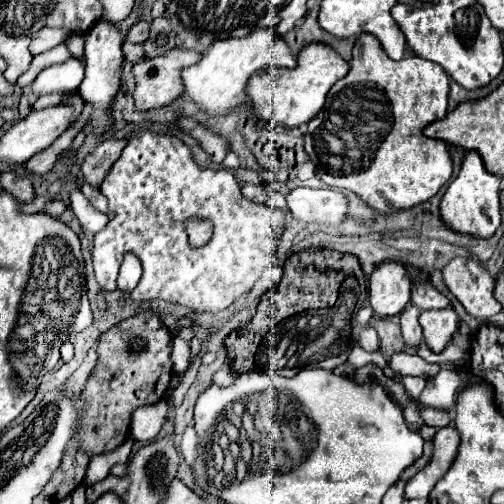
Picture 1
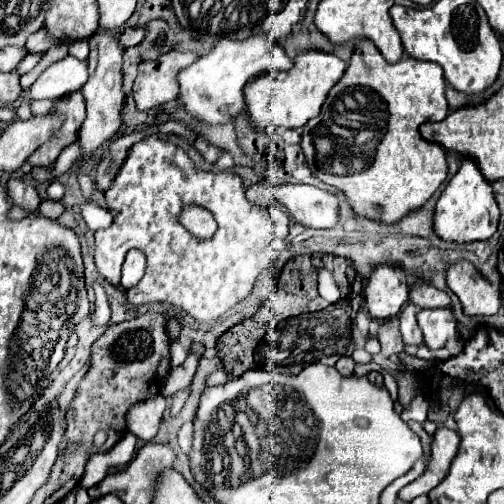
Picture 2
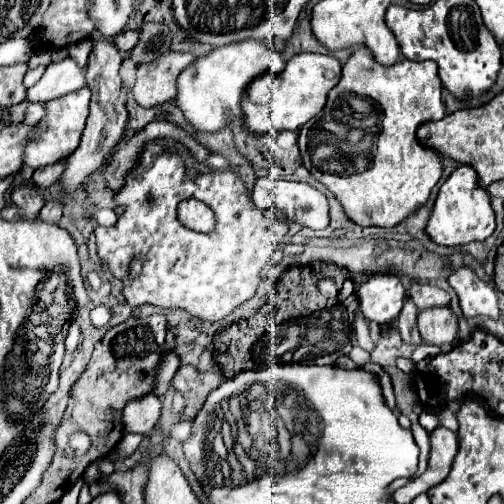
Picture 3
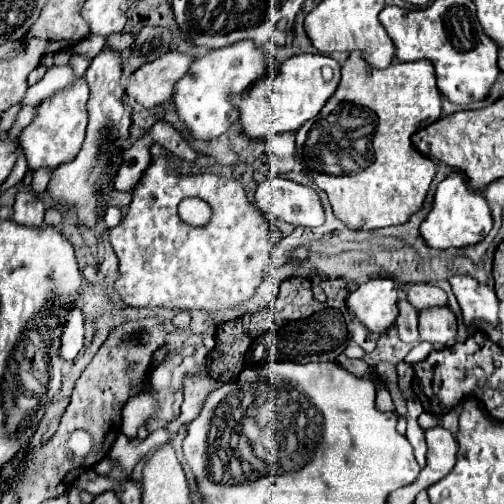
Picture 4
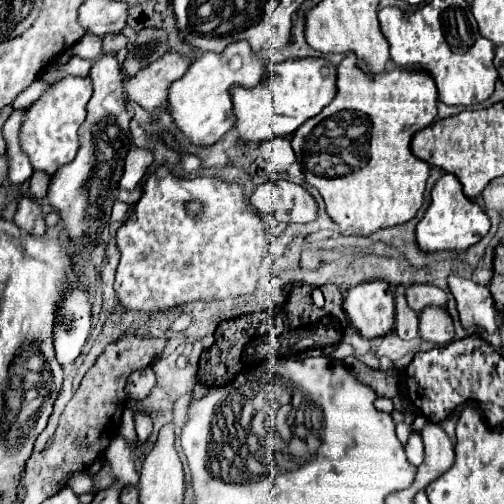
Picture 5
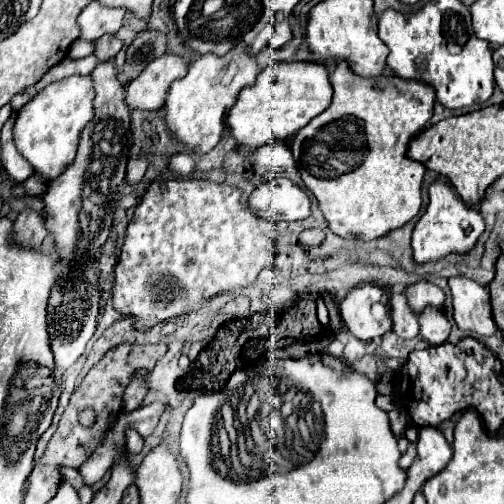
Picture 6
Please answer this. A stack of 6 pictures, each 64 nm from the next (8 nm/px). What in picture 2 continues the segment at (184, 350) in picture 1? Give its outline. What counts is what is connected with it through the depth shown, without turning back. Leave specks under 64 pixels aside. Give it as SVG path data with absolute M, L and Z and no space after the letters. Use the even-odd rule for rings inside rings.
M176 340L176 342L172 344L172 352L170 352L170 362L172 362L172 366L182 366L184 360L186 360L186 356L188 356L188 348L182 346L182 344Z

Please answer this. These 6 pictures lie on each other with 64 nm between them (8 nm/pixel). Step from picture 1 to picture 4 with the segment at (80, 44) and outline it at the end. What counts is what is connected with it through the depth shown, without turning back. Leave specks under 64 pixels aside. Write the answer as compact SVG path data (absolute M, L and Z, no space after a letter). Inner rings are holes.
M74 52L70 58L69 64L73 67L76 76L83 77L90 65L90 61L84 54L76 54L76 52Z

